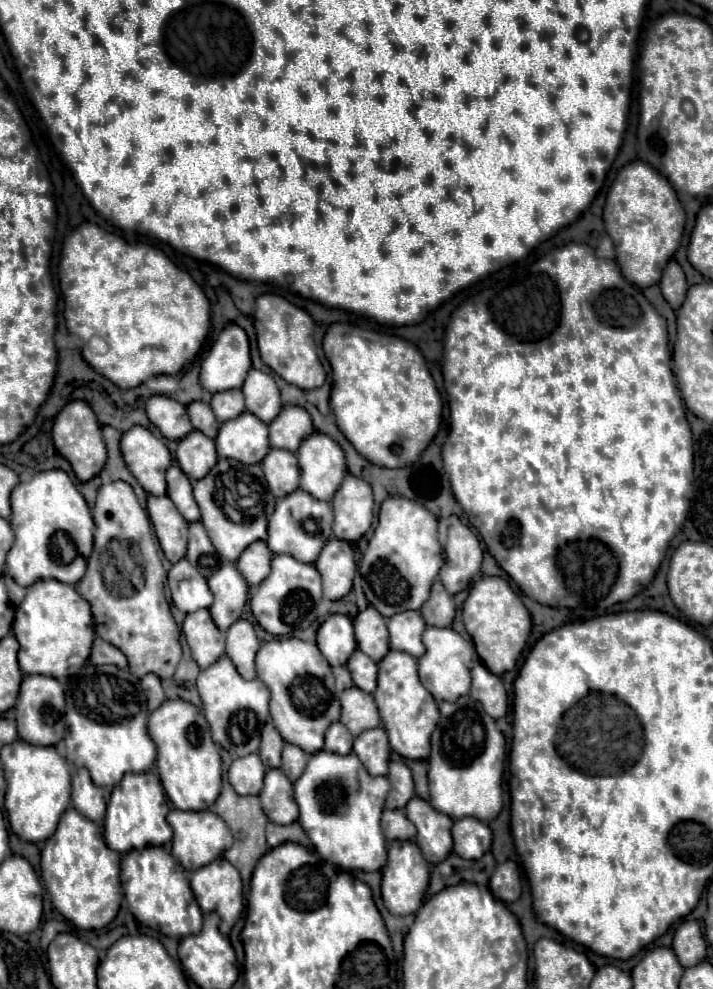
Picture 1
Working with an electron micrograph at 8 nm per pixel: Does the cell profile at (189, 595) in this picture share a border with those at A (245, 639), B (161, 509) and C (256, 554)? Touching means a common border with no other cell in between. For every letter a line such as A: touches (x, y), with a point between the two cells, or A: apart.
A: apart
B: touches (177, 561)
C: apart

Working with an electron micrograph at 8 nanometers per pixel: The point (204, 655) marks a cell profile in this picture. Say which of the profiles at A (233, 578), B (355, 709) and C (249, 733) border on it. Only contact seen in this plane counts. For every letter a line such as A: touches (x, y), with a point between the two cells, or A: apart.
A: touches (214, 622)
B: apart
C: touches (214, 662)

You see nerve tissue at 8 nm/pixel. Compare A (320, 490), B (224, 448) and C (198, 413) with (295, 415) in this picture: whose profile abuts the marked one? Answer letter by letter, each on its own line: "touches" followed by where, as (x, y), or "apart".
A: touches (303, 439)
B: touches (268, 436)
C: apart

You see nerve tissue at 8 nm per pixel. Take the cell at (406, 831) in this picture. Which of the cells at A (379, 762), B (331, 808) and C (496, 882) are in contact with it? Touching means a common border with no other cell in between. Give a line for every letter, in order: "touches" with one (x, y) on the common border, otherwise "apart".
A: apart
B: touches (381, 827)
C: apart

